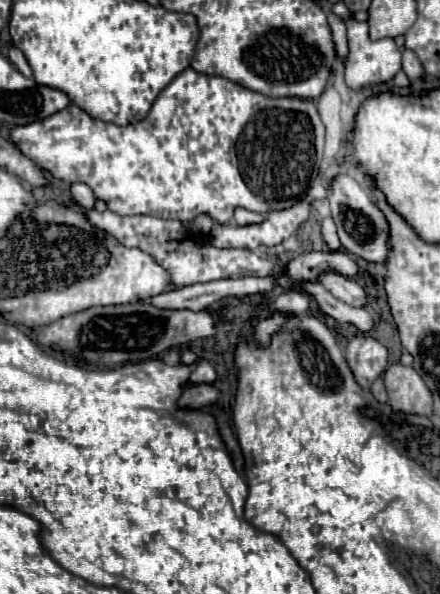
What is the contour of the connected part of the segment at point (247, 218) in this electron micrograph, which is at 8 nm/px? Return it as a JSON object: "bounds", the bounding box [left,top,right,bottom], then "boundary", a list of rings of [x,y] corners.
{"bounds":[233,207,265,225],"boundary":[[[237,207],[233,219],[235,219],[237,225],[251,225],[251,223],[263,221],[265,217],[263,217],[261,213],[253,213],[253,211],[247,211],[247,209],[243,209],[243,207]]]}

